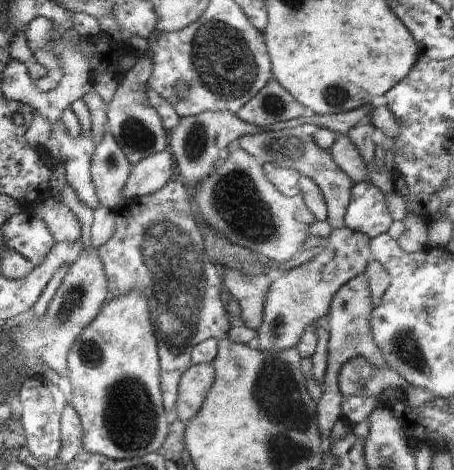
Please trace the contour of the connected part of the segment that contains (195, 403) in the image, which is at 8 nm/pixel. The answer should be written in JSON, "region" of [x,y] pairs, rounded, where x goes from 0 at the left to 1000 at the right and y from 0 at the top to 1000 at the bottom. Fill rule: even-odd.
{"region":[[[467,772],[423,777],[396,804],[394,851],[381,868],[379,885],[410,900],[430,887],[449,847],[465,830],[469,811]]]}

